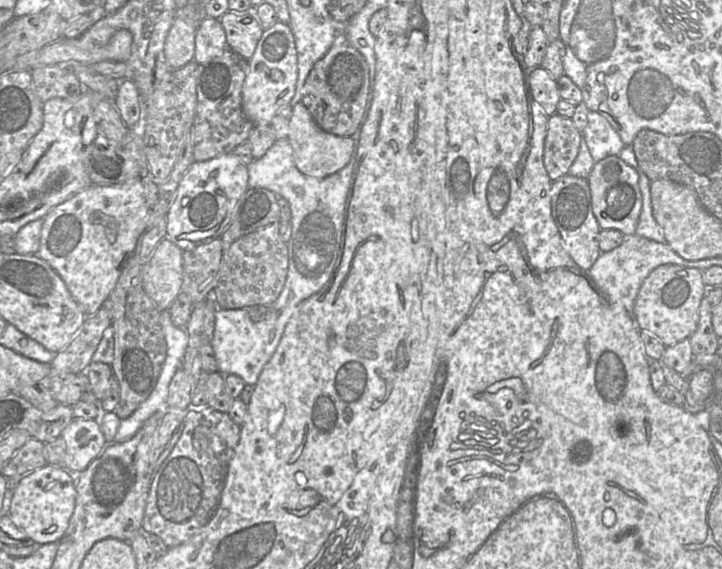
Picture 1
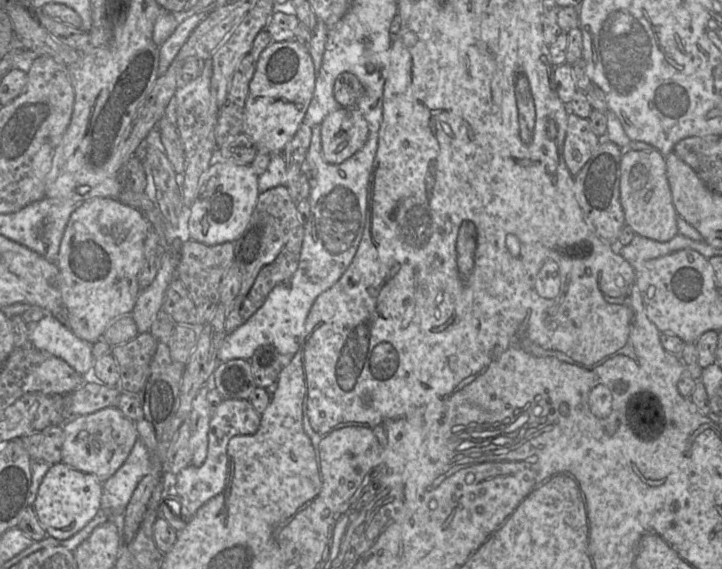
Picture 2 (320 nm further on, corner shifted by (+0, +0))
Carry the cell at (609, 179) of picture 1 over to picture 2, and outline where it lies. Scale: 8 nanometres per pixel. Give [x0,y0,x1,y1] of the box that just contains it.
[620,150,678,242]

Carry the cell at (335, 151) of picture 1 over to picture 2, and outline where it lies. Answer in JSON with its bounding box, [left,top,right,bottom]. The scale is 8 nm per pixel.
[320,108,368,164]

